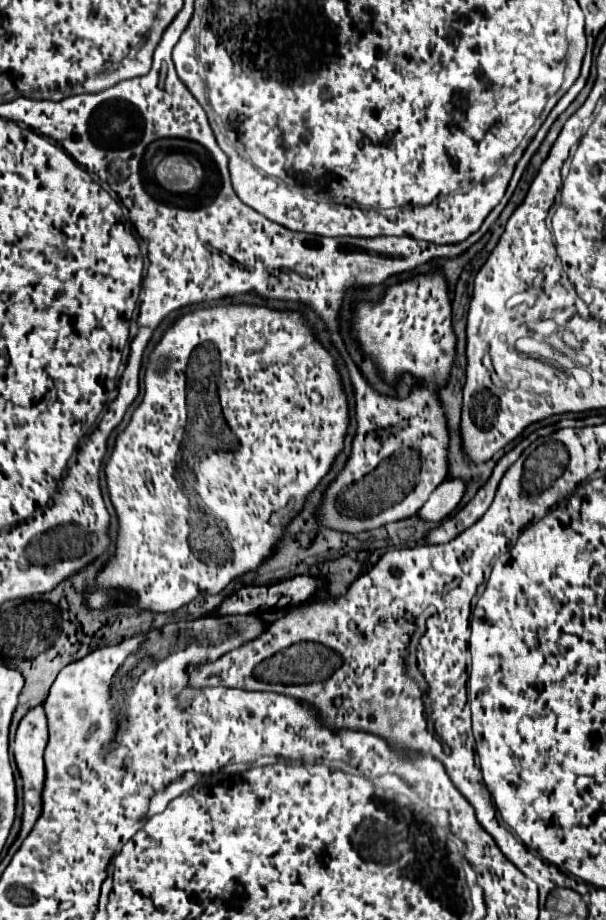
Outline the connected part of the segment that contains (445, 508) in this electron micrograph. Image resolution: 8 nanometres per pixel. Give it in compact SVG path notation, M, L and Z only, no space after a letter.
M451 478L445 480L441 486L435 488L435 492L429 496L429 500L425 502L425 506L419 510L419 516L423 520L433 520L433 522L441 522L443 518L447 518L455 506L461 502L463 494L465 494L467 482L463 478Z

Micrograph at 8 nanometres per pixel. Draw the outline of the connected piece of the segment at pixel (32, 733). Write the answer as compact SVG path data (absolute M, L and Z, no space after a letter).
M35 706L27 712L27 716L21 720L17 734L15 734L15 744L13 744L13 754L15 754L15 762L17 768L21 772L23 778L23 790L25 790L25 812L23 812L23 826L21 826L21 836L25 838L31 828L35 826L37 818L41 816L41 790L43 790L43 782L45 782L45 766L43 766L43 750L48 742L47 720L45 720L45 712L43 706Z

